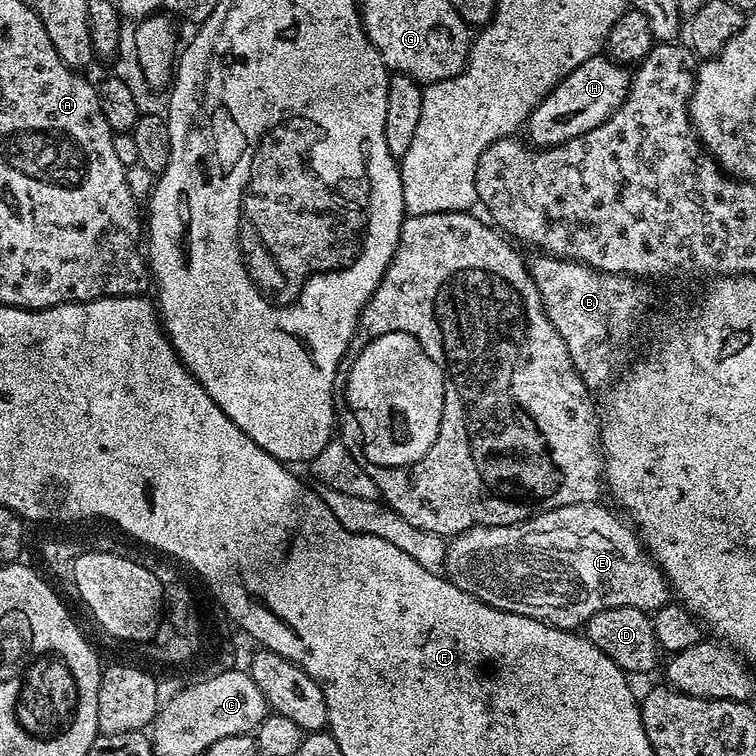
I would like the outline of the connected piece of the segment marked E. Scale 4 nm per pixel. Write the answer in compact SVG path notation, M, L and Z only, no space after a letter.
M600 502L594 504L571 504L570 506L555 508L549 512L538 512L532 519L523 520L517 524L490 526L489 528L471 528L465 532L460 532L447 541L448 549L444 555L443 566L446 578L454 586L458 586L458 590L466 590L466 594L470 594L498 610L522 614L526 618L534 618L544 624L553 624L554 627L565 630L576 630L581 626L587 625L589 618L607 608L630 606L651 614L656 609L661 608L663 604L669 603L670 585L668 579L664 577L664 571L660 569L660 565L648 555L635 527L623 515L620 515L621 517L615 516L610 509L603 508L602 505L603 503Z

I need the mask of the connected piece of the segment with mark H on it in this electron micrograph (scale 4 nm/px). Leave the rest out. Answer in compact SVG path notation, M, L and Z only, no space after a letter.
M604 54L582 62L578 70L562 78L555 90L533 110L526 125L527 139L541 148L553 148L555 144L578 138L594 130L594 126L606 122L606 118L610 118L610 114L622 106L632 86L633 73L623 67L627 68Z

